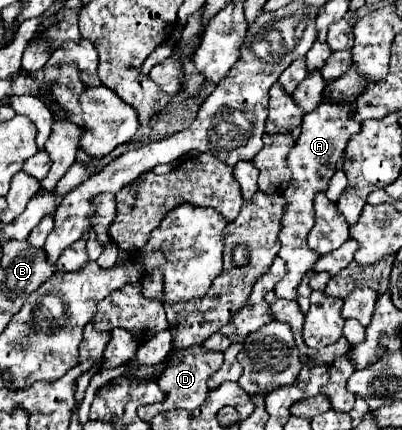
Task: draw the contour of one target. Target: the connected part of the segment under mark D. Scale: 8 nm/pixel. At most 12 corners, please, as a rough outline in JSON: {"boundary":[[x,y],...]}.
{"boundary":[[173,351],[157,379],[161,413],[197,409],[223,353]]}

